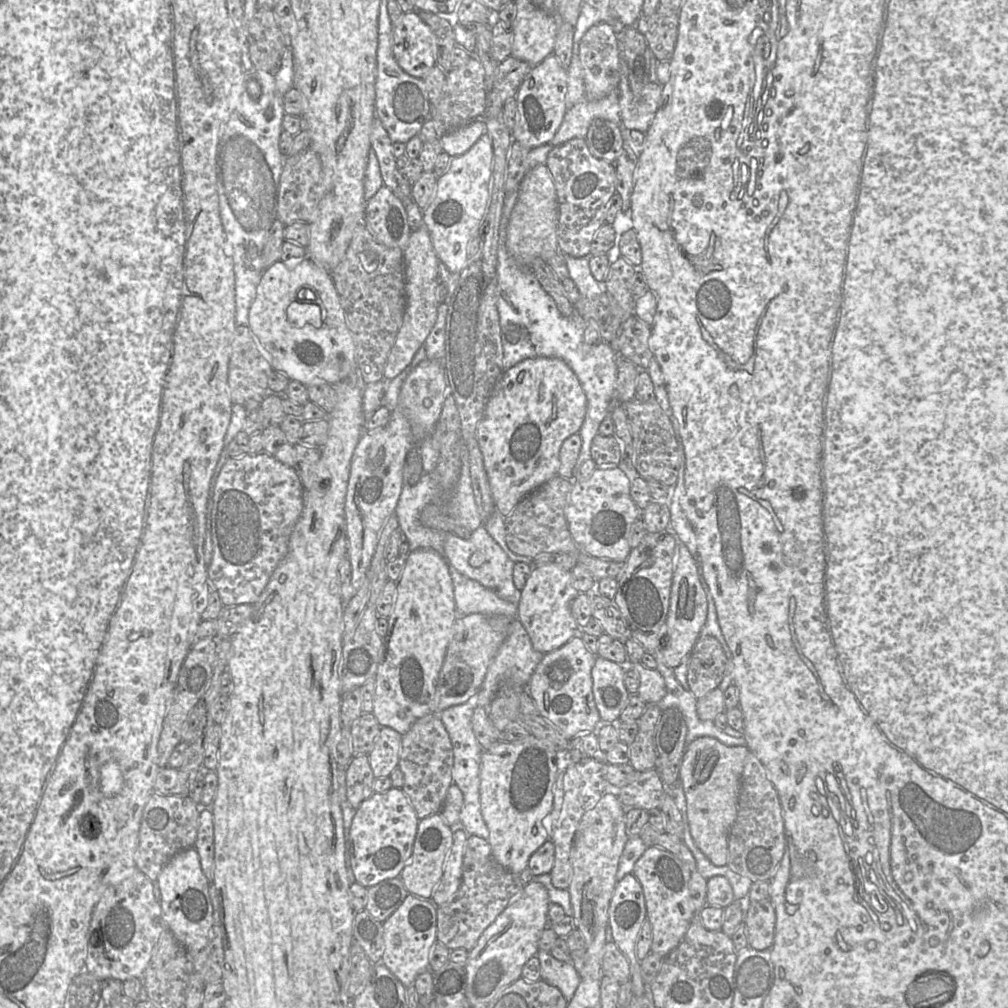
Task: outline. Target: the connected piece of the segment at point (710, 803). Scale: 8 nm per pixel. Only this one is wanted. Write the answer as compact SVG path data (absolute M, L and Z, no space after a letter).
M698 737L687 745L682 759L679 781L687 802L690 832L696 846L715 866L728 862L728 835L737 816L741 775L749 753L747 746L726 746L712 737Z

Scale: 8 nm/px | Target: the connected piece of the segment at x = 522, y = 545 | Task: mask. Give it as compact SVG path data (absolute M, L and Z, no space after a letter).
M557 475L525 495L504 518L506 544L513 553L527 557L535 557L541 553L571 554L576 557L578 563L592 573L597 581L603 578L616 579L625 562L591 556L582 551L571 536L566 519L566 508L573 485L572 478L562 478Z

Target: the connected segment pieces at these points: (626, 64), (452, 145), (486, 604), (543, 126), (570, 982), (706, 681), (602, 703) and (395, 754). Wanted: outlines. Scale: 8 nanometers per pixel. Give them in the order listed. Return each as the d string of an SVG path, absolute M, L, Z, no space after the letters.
M625 27L617 31L619 42L620 80L616 88L621 110L623 129L638 130L647 133L661 104L662 88L658 82L651 82L645 60L648 44L643 33L634 27Z
M476 119L458 129L447 132L440 136L443 152L451 157L464 154L486 134L486 119Z
M453 567L449 571L454 588L455 613L461 618L480 613L491 617L516 619L517 603L498 597L480 583L466 578Z
M550 54L540 63L531 66L514 98L519 116L518 122L511 131L513 140L530 149L549 143L567 112L566 94L567 70L555 55Z
M539 950L535 955L540 962L541 979L557 987L569 1002L581 982L581 977L571 962L560 961L549 952Z
M700 636L687 657L689 691L699 700L717 689L726 674L727 654L711 636Z
M597 657L591 671L592 693L602 724L615 724L628 704L630 694L624 684L625 667L602 657Z
M381 727L375 746L368 755L375 778L389 777L398 767L402 735L389 727Z

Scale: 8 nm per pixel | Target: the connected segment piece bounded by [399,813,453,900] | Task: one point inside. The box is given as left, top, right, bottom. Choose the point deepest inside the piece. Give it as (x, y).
(434, 838)

